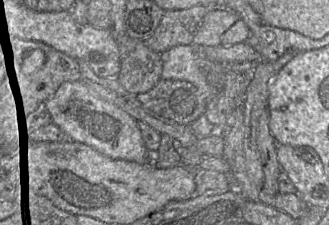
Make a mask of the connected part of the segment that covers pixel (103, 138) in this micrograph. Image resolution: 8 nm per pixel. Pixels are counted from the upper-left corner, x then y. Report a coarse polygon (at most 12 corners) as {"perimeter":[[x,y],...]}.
{"perimeter":[[81,81],[46,102],[51,123],[111,158],[150,162],[138,121]]}

